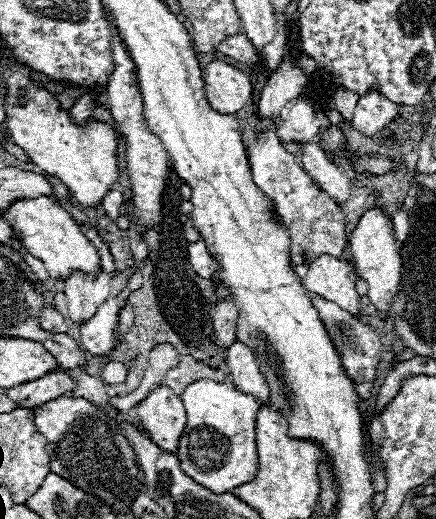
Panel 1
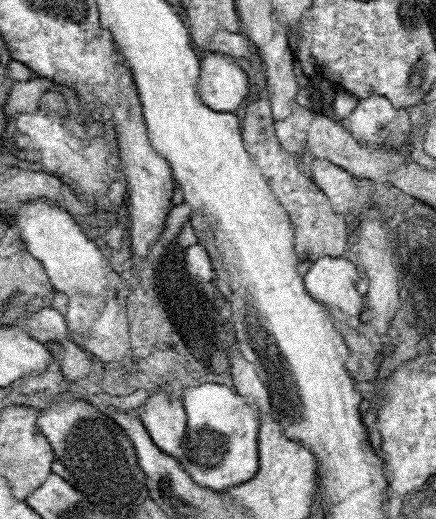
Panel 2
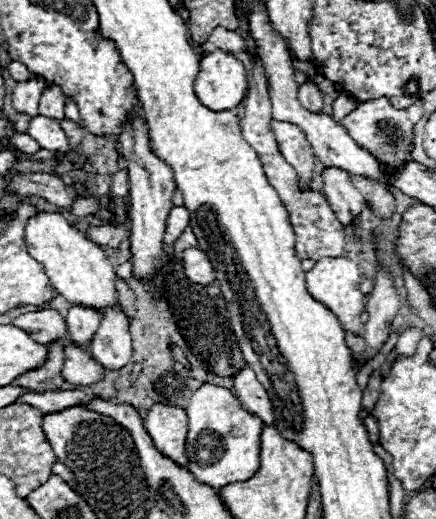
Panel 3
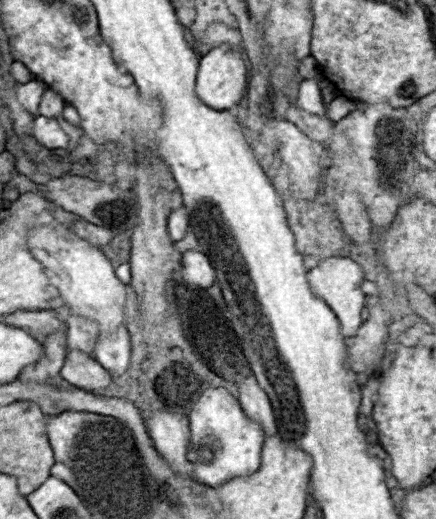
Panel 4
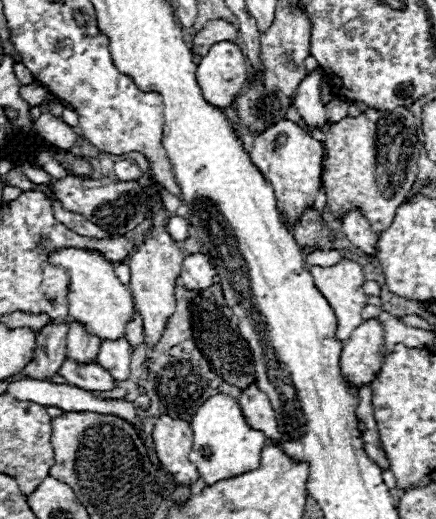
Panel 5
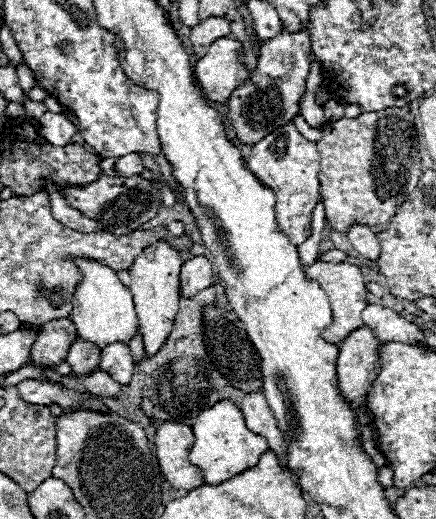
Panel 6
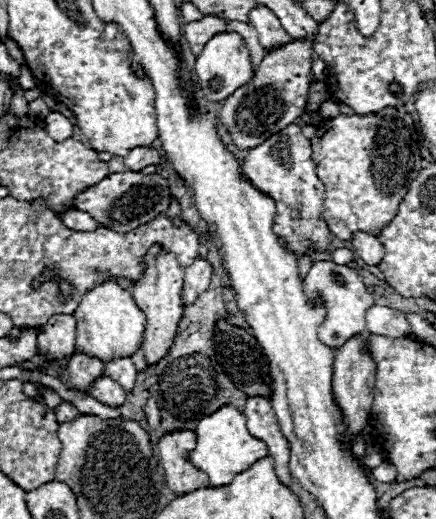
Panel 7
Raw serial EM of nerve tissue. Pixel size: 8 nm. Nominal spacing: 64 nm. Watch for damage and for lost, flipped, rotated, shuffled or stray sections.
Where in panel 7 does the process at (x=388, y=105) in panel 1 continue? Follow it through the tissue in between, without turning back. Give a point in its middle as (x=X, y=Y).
(x=366, y=162)

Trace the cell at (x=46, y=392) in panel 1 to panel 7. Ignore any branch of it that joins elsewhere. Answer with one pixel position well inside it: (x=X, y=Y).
(x=57, y=337)

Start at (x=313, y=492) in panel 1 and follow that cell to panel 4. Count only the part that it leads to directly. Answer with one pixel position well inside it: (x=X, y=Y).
(x=263, y=506)

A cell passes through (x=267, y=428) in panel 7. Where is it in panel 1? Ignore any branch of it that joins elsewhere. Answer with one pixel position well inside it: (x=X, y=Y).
(x=246, y=370)

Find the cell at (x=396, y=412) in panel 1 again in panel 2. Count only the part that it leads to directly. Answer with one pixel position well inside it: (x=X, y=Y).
(x=421, y=416)

